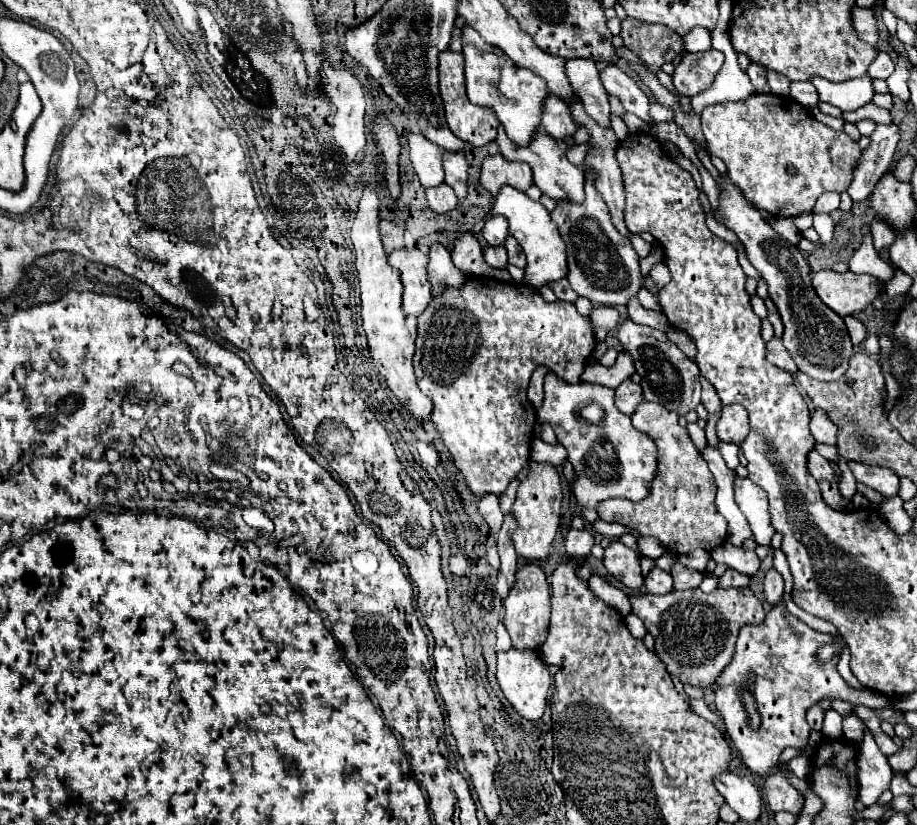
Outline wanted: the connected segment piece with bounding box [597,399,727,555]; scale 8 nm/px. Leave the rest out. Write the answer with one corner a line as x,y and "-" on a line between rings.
643,399
633,411
631,421
635,429
649,435
657,445
657,475
653,479
651,493
643,501
635,503
629,499
605,499
599,503
599,519
607,523
621,523
641,535
657,537
667,551
677,555
691,553
695,549
711,551
723,545
727,539
727,521
715,509
715,479
687,429
679,425
679,415
659,407
659,403
647,403

